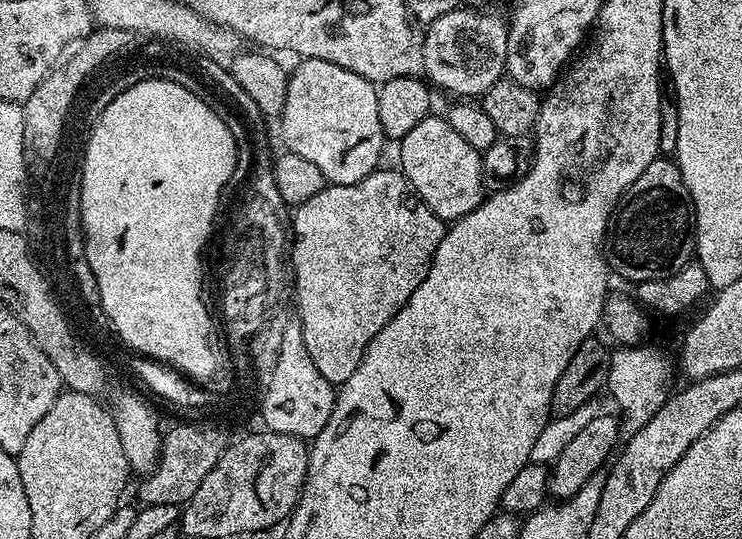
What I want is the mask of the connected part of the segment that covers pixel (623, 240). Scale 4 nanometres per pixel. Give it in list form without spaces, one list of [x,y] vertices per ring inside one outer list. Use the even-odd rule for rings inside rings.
[[[658,158],[642,170],[642,174],[621,194],[608,221],[608,231],[604,234],[604,259],[613,273],[624,280],[639,282],[642,280],[661,280],[680,273],[686,265],[693,263],[696,251],[696,233],[694,231],[694,213],[692,199],[680,178],[680,168],[675,159]]]

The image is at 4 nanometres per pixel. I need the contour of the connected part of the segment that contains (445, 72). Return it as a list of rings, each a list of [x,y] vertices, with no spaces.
[[[461,6],[427,25],[423,33],[424,76],[437,89],[445,88],[456,98],[480,98],[505,75],[508,21],[488,11]]]

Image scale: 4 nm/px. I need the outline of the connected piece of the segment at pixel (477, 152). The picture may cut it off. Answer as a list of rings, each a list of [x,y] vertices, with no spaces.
[[[430,114],[399,141],[399,171],[404,173],[413,192],[439,220],[455,222],[470,214],[486,199],[481,149],[470,146],[454,131],[443,115]]]

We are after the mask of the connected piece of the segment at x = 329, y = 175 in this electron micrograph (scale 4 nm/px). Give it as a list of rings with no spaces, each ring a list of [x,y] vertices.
[[[304,58],[297,64],[300,65],[296,69],[291,69],[286,86],[286,106],[278,117],[283,147],[314,162],[328,184],[353,184],[377,171],[379,164],[376,163],[386,143],[382,118],[378,118],[377,85],[350,70],[342,70],[342,66],[334,62]]]

